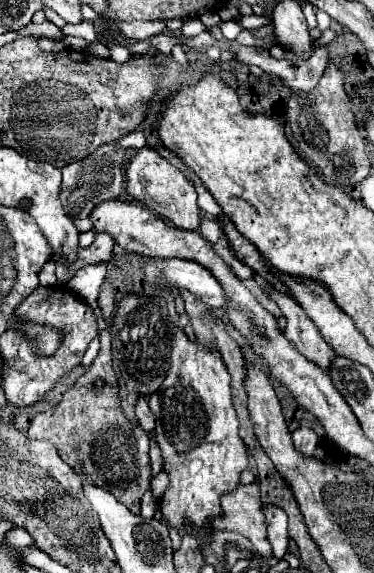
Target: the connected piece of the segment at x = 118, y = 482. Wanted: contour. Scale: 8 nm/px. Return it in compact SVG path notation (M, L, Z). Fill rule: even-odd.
M110 332L100 334L100 352L88 372L76 380L76 384L62 396L62 400L54 406L36 414L30 422L28 436L32 440L50 440L56 448L60 458L72 466L74 470L86 470L94 484L106 486L112 494L128 506L134 514L140 512L140 496L148 488L150 478L150 456L148 456L148 434L142 432L142 452L132 452L138 448L140 432L138 428L124 416L120 408L120 396L112 370L112 356L110 356ZM96 378L102 378L106 384L100 394L92 392L92 384Z

